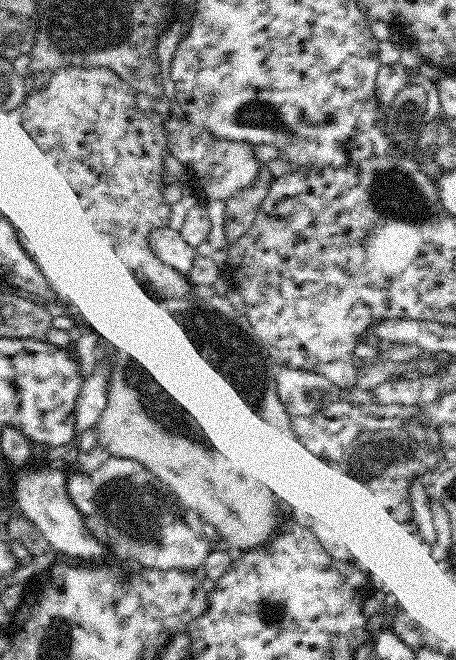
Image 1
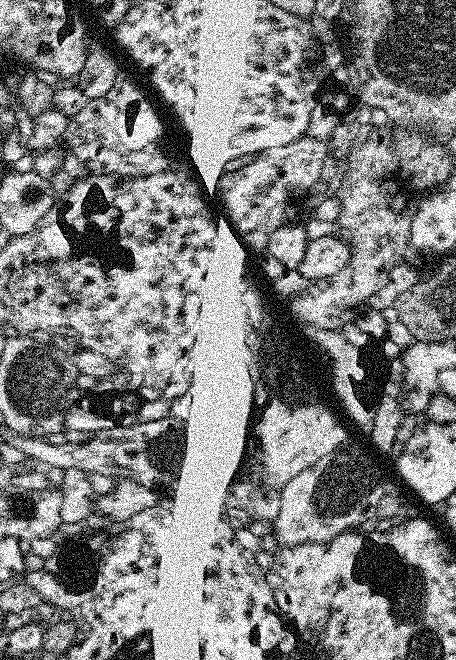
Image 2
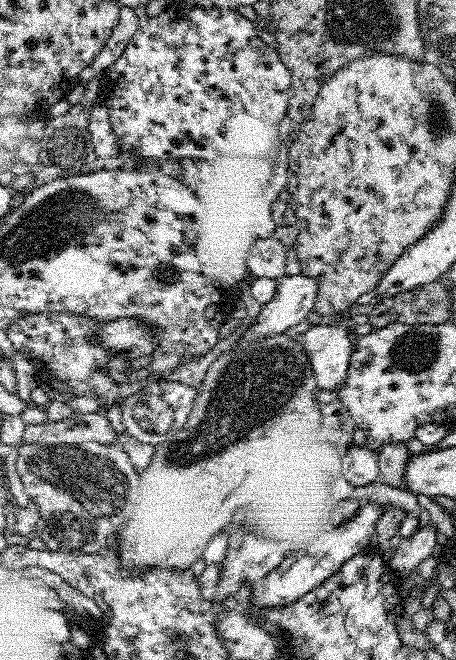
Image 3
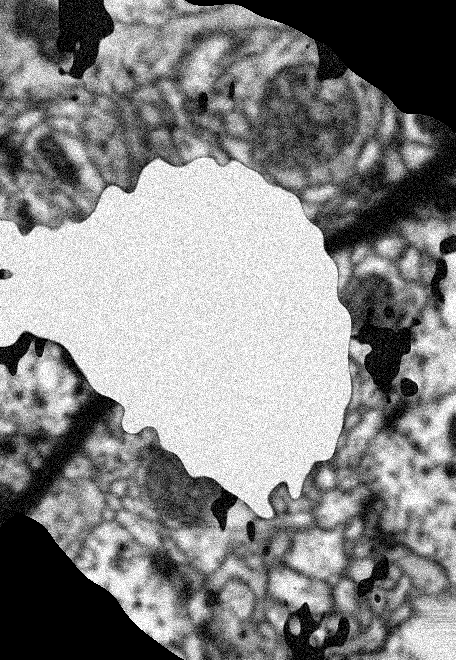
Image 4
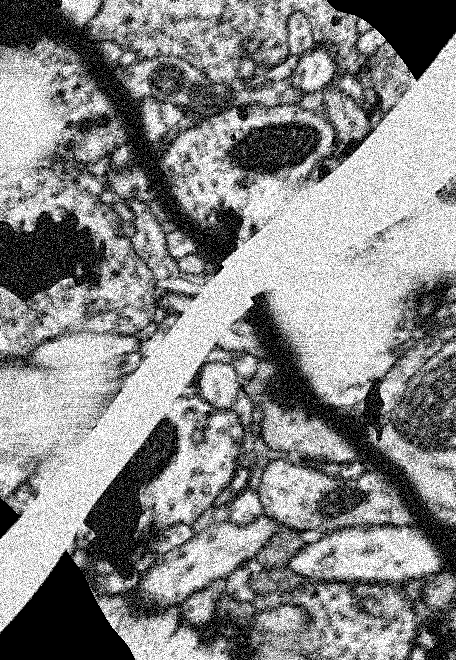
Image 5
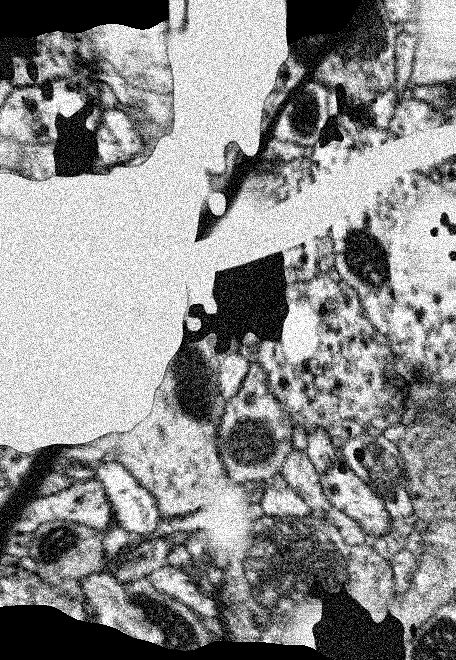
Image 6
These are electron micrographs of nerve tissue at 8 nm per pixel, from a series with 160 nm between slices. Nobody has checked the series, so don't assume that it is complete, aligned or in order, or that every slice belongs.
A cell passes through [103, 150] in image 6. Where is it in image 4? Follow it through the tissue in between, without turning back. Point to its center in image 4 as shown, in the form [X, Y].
[206, 547]

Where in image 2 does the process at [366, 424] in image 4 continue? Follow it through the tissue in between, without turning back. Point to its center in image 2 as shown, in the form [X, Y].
[130, 500]

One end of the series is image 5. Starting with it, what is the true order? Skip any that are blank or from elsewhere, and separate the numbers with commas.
5, 3, 1, 2, 4, 6

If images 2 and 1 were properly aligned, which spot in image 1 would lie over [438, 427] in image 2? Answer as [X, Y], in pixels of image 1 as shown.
[16, 435]

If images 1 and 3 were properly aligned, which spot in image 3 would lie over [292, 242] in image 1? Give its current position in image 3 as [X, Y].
[182, 257]

